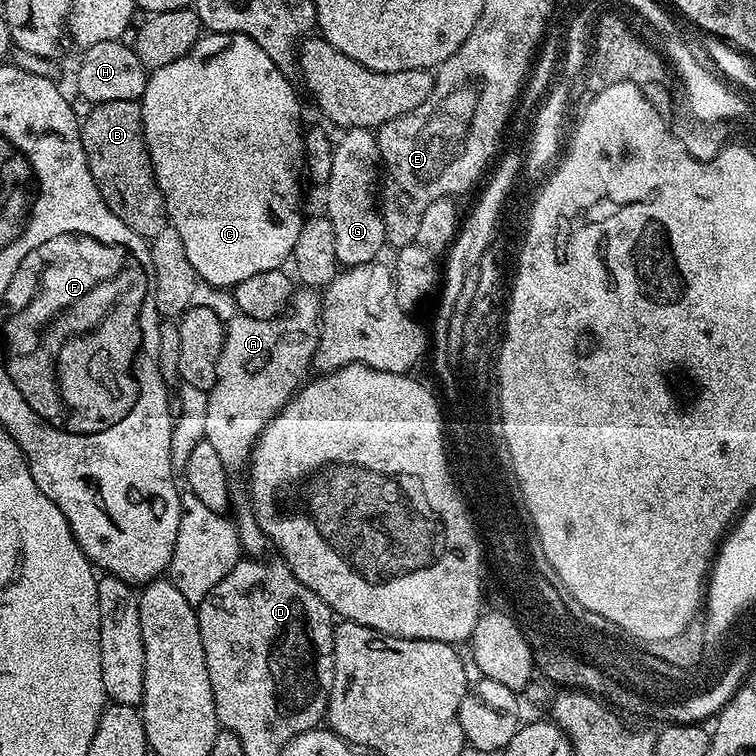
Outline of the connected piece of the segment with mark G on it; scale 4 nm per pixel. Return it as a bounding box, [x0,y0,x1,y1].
[324,128,385,268]

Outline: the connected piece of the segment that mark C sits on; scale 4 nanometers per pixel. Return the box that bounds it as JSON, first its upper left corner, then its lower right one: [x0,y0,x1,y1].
[138,32,304,290]

